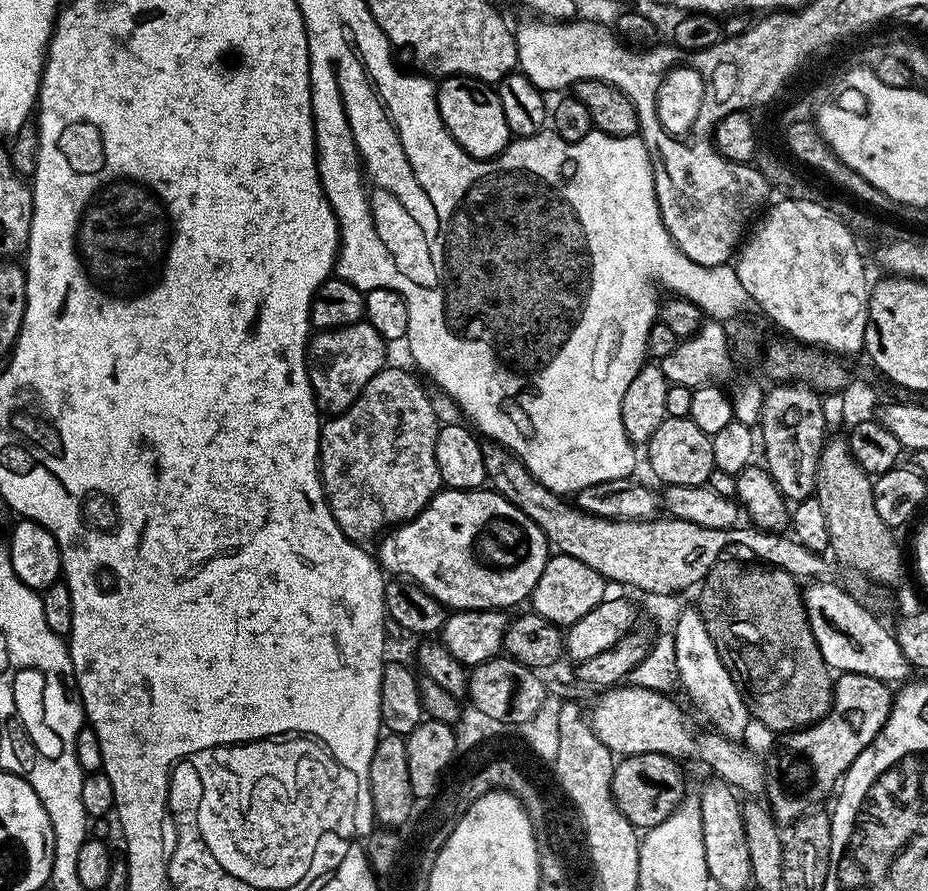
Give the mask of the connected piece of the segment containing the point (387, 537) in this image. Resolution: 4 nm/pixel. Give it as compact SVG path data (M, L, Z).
M487 487L444 488L425 508L405 524L383 533L378 563L385 573L412 580L448 610L494 608L509 610L531 597L550 555L550 545L542 530L514 502Z

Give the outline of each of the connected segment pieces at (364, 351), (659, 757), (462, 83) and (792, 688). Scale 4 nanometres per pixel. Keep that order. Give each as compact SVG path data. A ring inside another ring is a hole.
M366 322L351 324L345 328L320 330L308 341L306 363L316 407L324 414L344 412L364 393L366 382L385 367L386 342Z
M662 753L625 756L612 770L612 797L622 814L637 830L647 830L666 822L686 799L681 765Z
M445 76L439 81L436 101L445 128L476 160L491 160L510 143L499 91L485 80L475 80L473 76Z
M721 558L717 560L715 566L707 572L702 583L699 585L698 593L700 592L700 603L698 603L698 609L701 614L702 622L705 623L706 630L709 631L710 638L713 639L713 644L717 647L717 652L721 656L726 670L729 671L729 674L732 675L736 683L739 684L740 691L743 692L744 701L748 706L751 719L755 721L755 723L757 720L762 727L769 728L772 732L780 732L779 734L796 732L799 728L809 728L811 724L816 724L820 721L832 708L832 685L834 683L834 676L826 661L823 660L822 653L818 648L818 643L816 643L814 638L814 632L811 630L810 622L807 618L806 606L804 605L804 594L801 581L781 568L765 566L760 562L743 564L740 560L728 559L729 558Z

